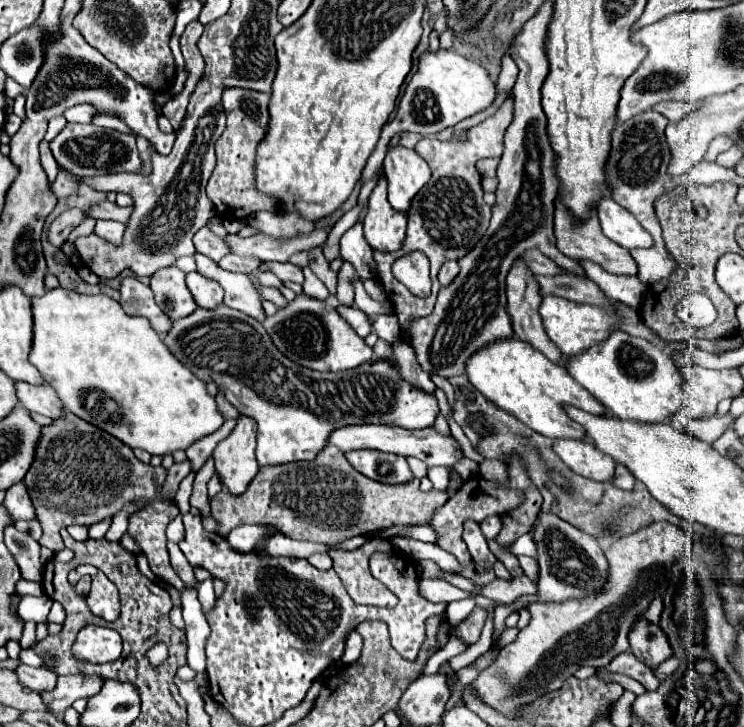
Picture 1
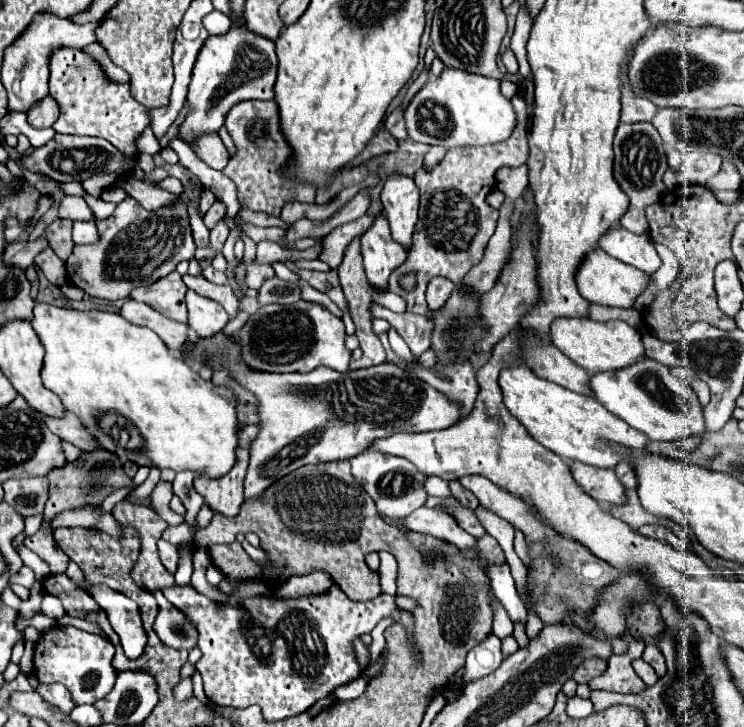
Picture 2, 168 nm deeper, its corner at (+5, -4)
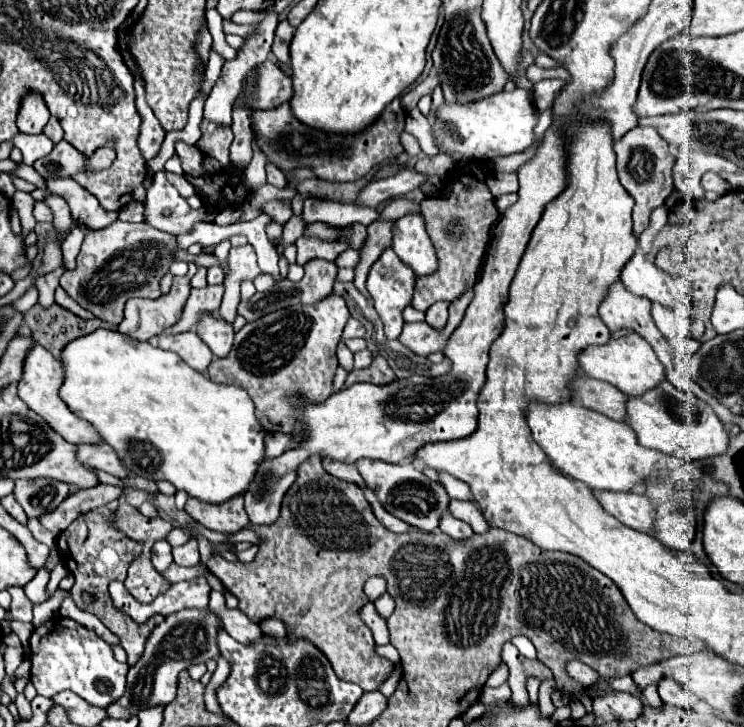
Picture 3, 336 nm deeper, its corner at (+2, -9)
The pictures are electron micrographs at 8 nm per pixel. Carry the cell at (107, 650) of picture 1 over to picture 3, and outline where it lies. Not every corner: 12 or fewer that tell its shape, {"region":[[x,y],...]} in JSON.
{"region":[[70,618],[30,636],[40,696],[72,690],[106,708],[130,666]]}

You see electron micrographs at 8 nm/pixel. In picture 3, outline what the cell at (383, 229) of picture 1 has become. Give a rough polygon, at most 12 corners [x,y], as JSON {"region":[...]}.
{"region":[[386,248],[368,292],[386,338],[398,338],[414,292],[414,270]]}

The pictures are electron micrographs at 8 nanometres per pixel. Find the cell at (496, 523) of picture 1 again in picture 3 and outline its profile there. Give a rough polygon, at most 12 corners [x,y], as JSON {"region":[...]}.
{"region":[[442,514],[438,528],[456,540],[474,534],[468,522]]}

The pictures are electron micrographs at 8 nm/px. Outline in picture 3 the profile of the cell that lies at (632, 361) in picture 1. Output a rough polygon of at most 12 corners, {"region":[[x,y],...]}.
{"region":[[668,380],[628,396],[642,446],[682,460],[728,446],[714,410]]}

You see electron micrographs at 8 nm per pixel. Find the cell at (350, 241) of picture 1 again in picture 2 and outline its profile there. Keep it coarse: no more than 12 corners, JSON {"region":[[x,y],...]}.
{"region":[[373,291],[375,303],[395,311],[405,311],[405,301],[399,295]]}

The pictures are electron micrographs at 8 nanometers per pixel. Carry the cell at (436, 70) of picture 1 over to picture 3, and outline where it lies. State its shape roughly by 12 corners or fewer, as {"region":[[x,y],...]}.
{"region":[[522,88],[430,112],[442,154],[492,160],[534,142]]}

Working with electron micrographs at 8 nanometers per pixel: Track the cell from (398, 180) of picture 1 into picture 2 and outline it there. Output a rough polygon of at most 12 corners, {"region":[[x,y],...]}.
{"region":[[393,173],[381,201],[391,237],[411,249],[419,217],[415,181]]}

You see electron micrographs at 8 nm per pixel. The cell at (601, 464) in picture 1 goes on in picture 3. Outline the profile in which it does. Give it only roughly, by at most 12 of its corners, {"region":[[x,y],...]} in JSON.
{"region":[[592,490],[600,506],[628,528],[654,532],[644,494]]}

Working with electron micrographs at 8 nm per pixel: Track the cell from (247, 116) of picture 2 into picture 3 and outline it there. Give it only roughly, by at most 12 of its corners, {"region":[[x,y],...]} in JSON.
{"region":[[400,100],[358,134],[302,126],[288,102],[256,110],[256,144],[284,172],[354,182],[404,150]]}

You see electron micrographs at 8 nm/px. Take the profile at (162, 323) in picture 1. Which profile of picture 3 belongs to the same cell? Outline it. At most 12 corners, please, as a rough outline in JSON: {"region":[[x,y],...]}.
{"region":[[196,332],[160,334],[162,350],[180,354],[194,370],[206,372],[212,352]]}

